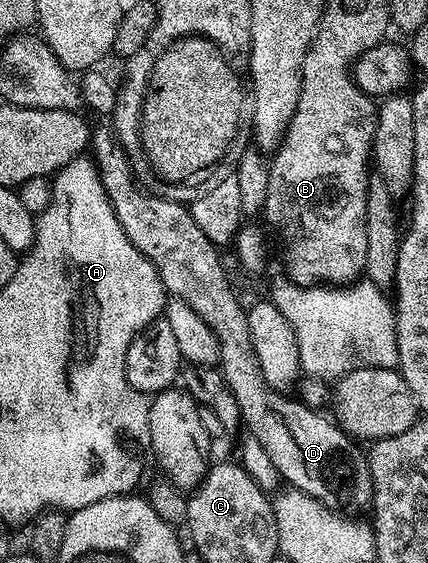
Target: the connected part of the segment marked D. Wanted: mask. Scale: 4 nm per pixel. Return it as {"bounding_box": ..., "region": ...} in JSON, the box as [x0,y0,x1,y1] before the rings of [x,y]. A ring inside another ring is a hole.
{"bounding_box":[89,130,371,511],"region":[[[92,130],[89,140],[90,150],[97,156],[97,166],[99,169],[99,180],[101,185],[107,187],[107,196],[117,213],[117,221],[125,229],[125,237],[133,241],[133,245],[147,260],[154,265],[157,273],[163,276],[163,287],[174,298],[185,301],[195,313],[211,329],[219,339],[219,361],[218,368],[227,378],[229,389],[237,397],[237,405],[241,412],[241,423],[244,428],[251,427],[250,438],[259,443],[262,450],[267,451],[267,455],[273,465],[276,466],[277,473],[281,476],[284,484],[290,485],[294,490],[305,491],[309,497],[322,499],[326,507],[332,509],[347,509],[352,507],[359,511],[371,506],[371,471],[365,466],[364,452],[355,451],[356,440],[348,435],[342,427],[333,425],[327,419],[319,416],[320,412],[309,409],[302,401],[290,403],[286,394],[277,393],[267,385],[265,377],[259,372],[259,362],[257,353],[251,347],[249,337],[248,321],[245,314],[244,304],[239,304],[235,300],[235,291],[227,284],[227,271],[223,268],[223,263],[219,260],[220,248],[209,241],[201,233],[201,228],[197,221],[193,221],[190,210],[181,202],[165,201],[162,194],[146,195],[137,184],[131,180],[130,156],[125,154],[122,147],[117,145],[114,130],[107,131]]]}

